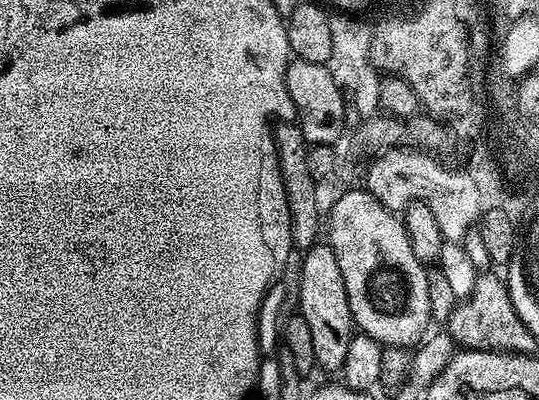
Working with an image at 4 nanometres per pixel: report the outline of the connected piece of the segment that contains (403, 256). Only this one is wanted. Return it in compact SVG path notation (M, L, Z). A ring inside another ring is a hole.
M358 187L343 192L328 216L328 229L329 225L328 243L334 248L336 263L340 263L340 275L344 275L355 326L383 346L413 346L431 324L428 269L412 255L412 243L408 243L401 220L365 188Z

